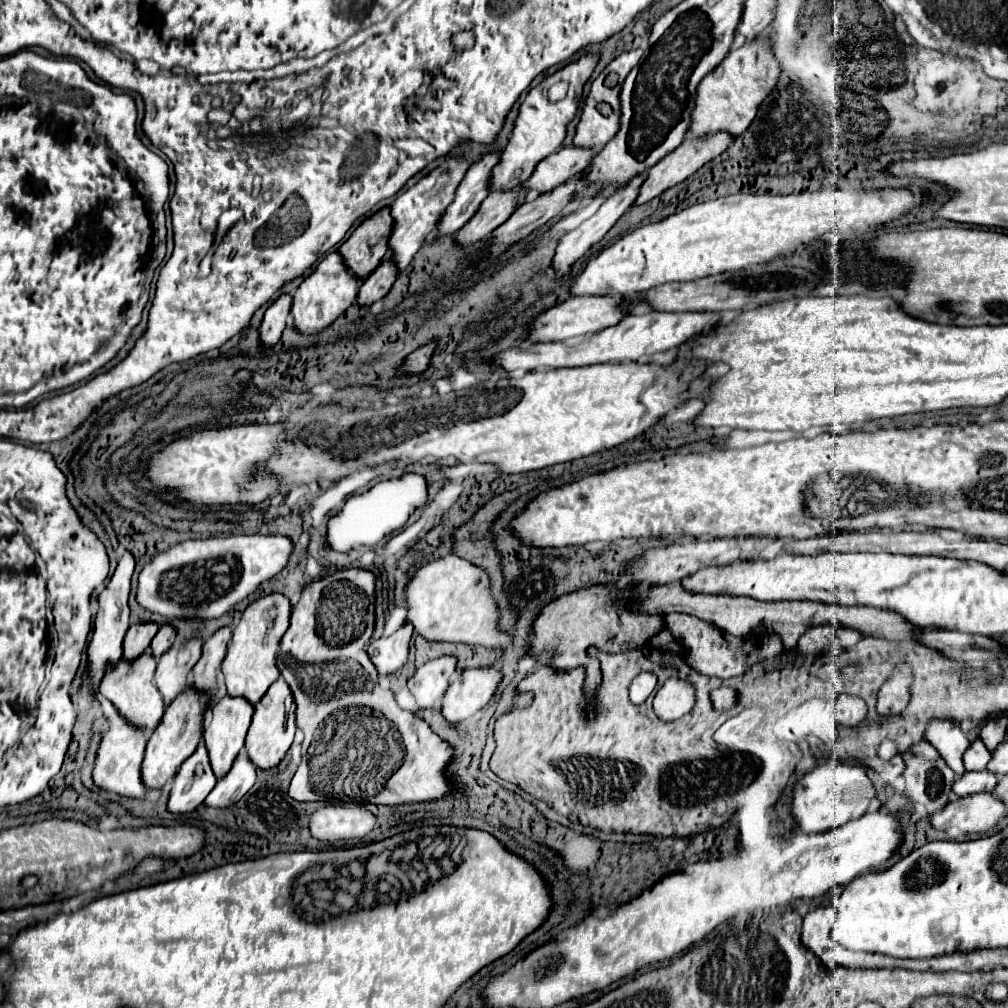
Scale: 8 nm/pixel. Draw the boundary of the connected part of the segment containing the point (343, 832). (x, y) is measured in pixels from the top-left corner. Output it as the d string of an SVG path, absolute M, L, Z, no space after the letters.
M325 805L311 815L309 829L315 839L339 841L367 835L375 821L375 815L361 805Z

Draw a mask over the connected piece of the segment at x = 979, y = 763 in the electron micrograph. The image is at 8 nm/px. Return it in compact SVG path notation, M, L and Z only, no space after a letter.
M975 739L963 753L963 763L965 763L965 769L969 771L983 771L989 759L991 759L991 753L981 743L981 739Z

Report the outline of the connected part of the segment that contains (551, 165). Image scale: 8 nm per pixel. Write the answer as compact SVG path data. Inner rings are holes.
M563 147L563 149L555 151L553 155L545 157L545 159L543 159L543 161L535 167L533 175L531 175L531 177L523 183L525 197L523 197L521 201L525 201L525 199L527 199L527 195L535 195L535 197L539 197L539 195L543 195L543 193L549 193L549 191L553 191L555 187L559 187L561 183L567 183L567 179L573 179L573 175L583 173L583 171L589 167L589 163L591 163L593 153L595 153L595 151L589 151L589 149L579 149L579 147Z

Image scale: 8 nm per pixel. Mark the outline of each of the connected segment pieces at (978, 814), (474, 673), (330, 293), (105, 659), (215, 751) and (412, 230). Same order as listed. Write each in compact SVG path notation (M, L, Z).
M977 793L949 801L929 817L929 823L939 831L955 827L963 833L987 833L1005 815L1005 805L993 793Z
M495 667L461 671L443 697L441 711L445 719L449 723L461 723L479 709L483 709L499 689L501 679L503 673Z
M329 253L317 265L317 269L309 277L303 279L303 283L293 295L293 305L291 305L293 329L299 335L317 335L325 331L337 317L341 317L353 305L357 291L359 291L359 279L355 279L347 271L339 253Z
M129 551L123 553L123 557L119 559L117 563L117 569L113 573L113 577L109 579L105 591L99 593L97 597L97 617L95 617L95 635L93 635L93 641L91 641L91 647L89 647L89 659L91 659L91 667L89 667L89 675L93 679L93 689L97 691L99 687L99 681L105 673L105 667L109 661L119 661L123 657L123 637L125 637L125 631L129 627L129 605L127 605L127 599L129 599L129 589L131 589L131 575L133 575L133 569L135 569L135 559Z
M225 695L221 701L217 701L211 707L211 715L205 721L205 731L203 731L203 739L205 739L205 747L209 751L209 759L211 759L211 767L217 779L221 779L221 775L225 775L233 763L233 759L237 757L239 749L245 743L245 735L251 723L251 715L253 715L253 705L243 699L243 697L231 697Z
M455 155L455 157L447 157L447 161L455 161L457 165L455 165L455 175L451 175L451 179L449 179L449 183L447 183L445 189L441 189L435 197L431 197L429 191L435 187L437 177L439 177L441 171L443 171L443 169L435 169L431 175L423 177L415 187L411 187L411 189L407 189L403 195L399 195L399 197L395 199L395 203L393 203L393 207L391 207L393 229L391 229L391 237L389 237L387 247L389 247L389 255L391 255L391 259L393 259L393 265L395 265L397 273L405 271L405 267L411 263L413 255L415 255L415 253L419 251L419 247L423 245L425 237L433 231L433 227L435 227L439 215L441 215L443 209L451 203L453 191L455 191L455 187L459 185L459 181L463 179L463 175L465 175L465 171L467 171L467 163L465 163L463 157L457 157L457 155Z

